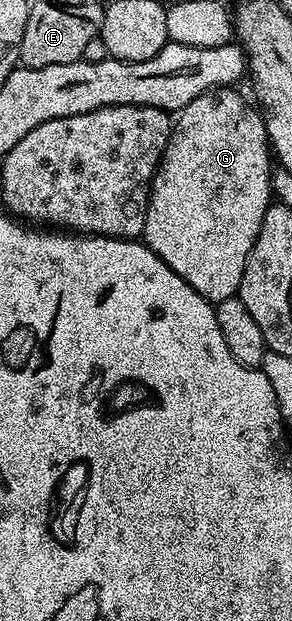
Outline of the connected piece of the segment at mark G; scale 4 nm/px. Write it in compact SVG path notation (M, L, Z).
M232 86L212 88L180 109L148 198L146 226L142 237L178 278L182 278L202 298L219 302L237 295L246 270L250 250L260 233L264 215L273 203L274 153L268 143L264 118Z

